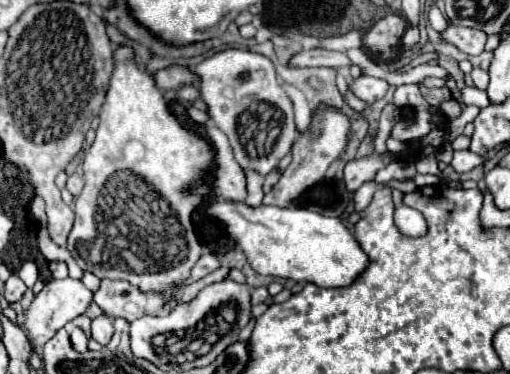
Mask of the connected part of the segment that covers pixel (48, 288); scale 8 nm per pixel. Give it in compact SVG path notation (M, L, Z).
M71 277L61 279L61 281L49 281L49 283L45 283L45 287L41 289L41 293L35 295L33 303L25 311L23 327L27 331L31 349L39 351L57 333L57 329L61 329L71 319L79 317L89 307L91 299L93 299L93 293L81 281L75 281Z

